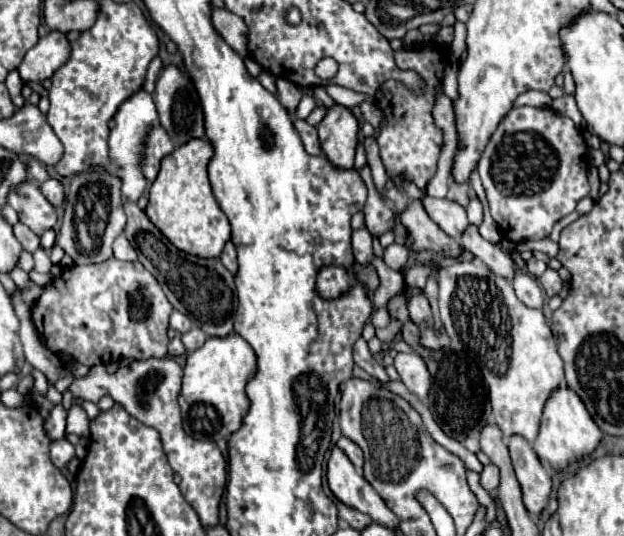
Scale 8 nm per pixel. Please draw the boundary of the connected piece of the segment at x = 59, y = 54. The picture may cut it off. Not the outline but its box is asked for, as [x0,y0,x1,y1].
[19,32,71,82]

